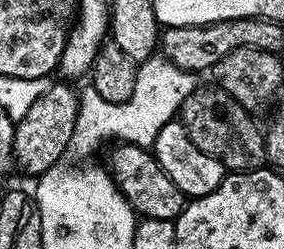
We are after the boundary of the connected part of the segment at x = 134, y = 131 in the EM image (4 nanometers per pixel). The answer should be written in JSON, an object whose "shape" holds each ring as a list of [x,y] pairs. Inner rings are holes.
{"shape":[[[153,57],[137,66],[134,93],[125,103],[102,101],[96,91],[81,90],[72,147],[100,147],[107,139],[116,139],[120,143],[134,143],[138,147],[151,148],[162,125],[177,118],[184,99],[194,93],[197,85],[198,79],[193,72],[178,69],[178,65],[163,57]]]}

